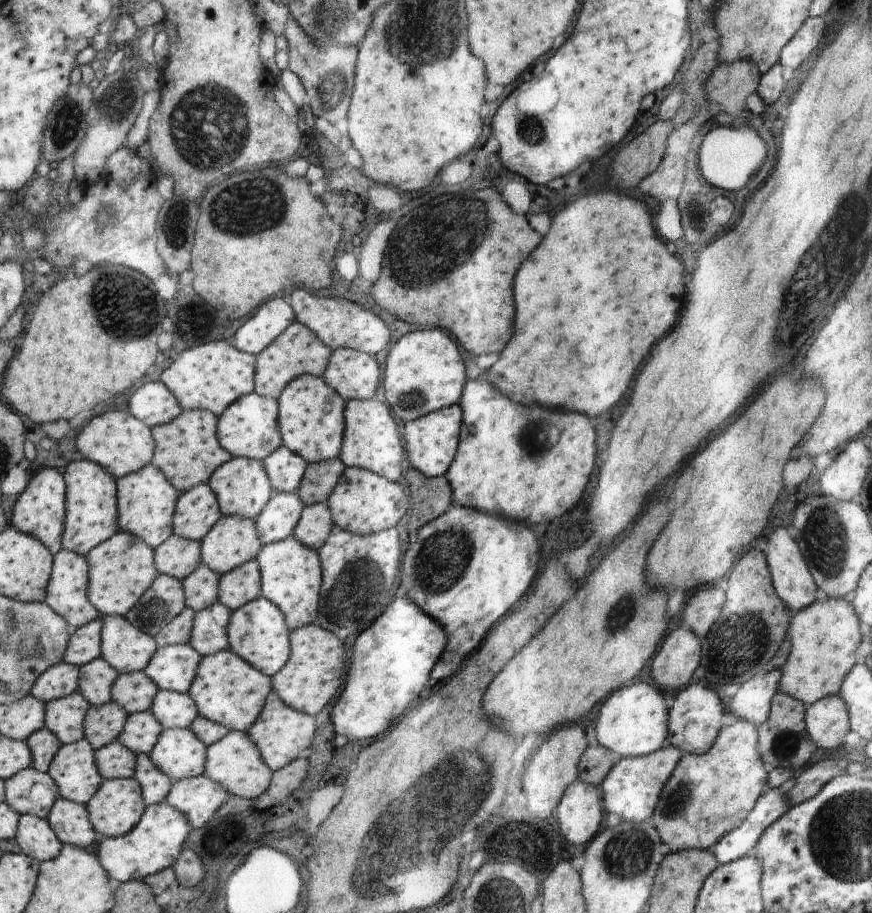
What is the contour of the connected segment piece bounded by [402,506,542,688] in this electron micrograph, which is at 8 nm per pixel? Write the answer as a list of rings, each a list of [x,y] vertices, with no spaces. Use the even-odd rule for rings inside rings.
[[[456,506],[450,514],[442,514],[438,522],[430,522],[426,530],[418,530],[416,542],[406,550],[406,566],[402,566],[406,598],[418,602],[432,618],[438,618],[446,626],[446,634],[450,634],[450,650],[434,666],[434,678],[430,678],[428,688],[452,676],[464,658],[474,654],[490,636],[490,630],[530,594],[538,580],[542,544],[530,530],[518,530],[518,522]]]

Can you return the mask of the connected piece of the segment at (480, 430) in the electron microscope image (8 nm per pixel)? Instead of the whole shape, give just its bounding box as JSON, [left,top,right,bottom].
[446,380,596,524]

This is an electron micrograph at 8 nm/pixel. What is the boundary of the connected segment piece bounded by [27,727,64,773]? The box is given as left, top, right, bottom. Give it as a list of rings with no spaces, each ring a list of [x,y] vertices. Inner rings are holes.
[[[45,727],[36,732],[27,742],[34,752],[33,768],[42,773],[50,773],[56,756],[64,746],[58,734]]]

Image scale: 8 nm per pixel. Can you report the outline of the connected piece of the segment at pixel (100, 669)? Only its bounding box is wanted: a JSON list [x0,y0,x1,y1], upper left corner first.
[80,658,121,706]

